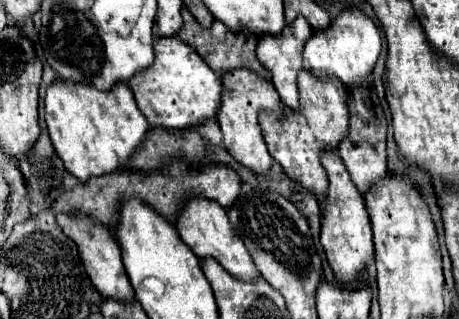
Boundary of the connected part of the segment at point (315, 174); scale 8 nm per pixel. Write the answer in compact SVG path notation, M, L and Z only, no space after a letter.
M308 71L300 73L298 89L302 107L300 113L294 113L290 109L284 109L284 117L262 113L260 125L268 151L282 165L284 173L292 181L300 183L304 189L314 193L318 201L324 201L328 191L328 179L320 163L320 157L326 151L336 151L344 141L344 137L348 135L348 121L350 121L348 89L344 89L344 85L340 85L340 81L336 81L334 77L316 79Z

